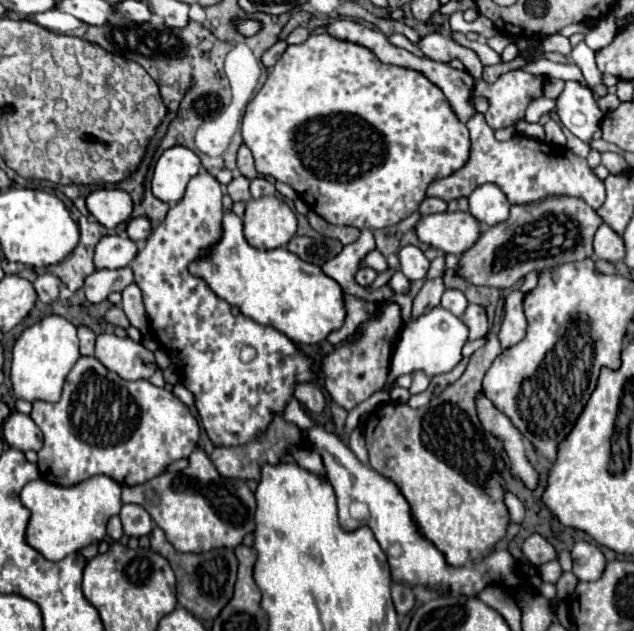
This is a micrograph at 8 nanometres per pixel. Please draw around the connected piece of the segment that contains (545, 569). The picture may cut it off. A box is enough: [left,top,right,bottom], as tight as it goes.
[538,560,562,584]

